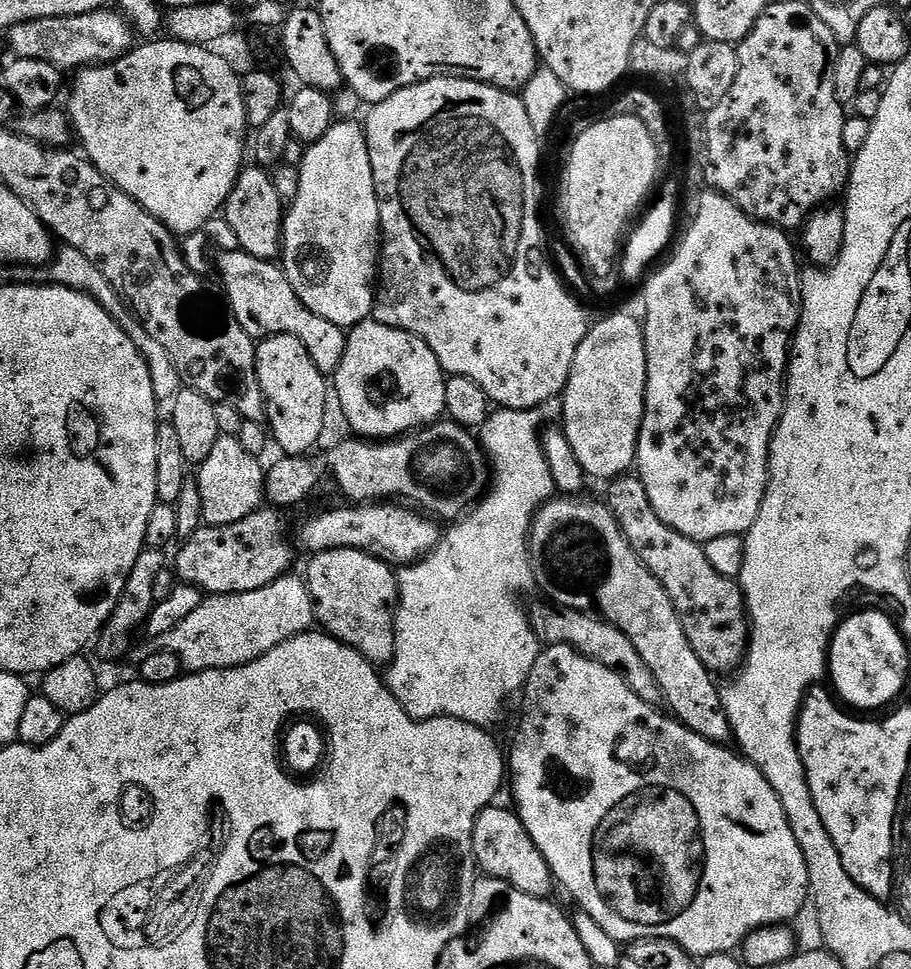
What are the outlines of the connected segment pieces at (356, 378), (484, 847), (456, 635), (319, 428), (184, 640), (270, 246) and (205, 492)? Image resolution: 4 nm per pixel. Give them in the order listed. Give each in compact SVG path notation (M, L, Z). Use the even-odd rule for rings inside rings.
M371 318L348 332L346 354L334 377L334 396L340 399L344 420L355 435L373 442L399 438L409 432L435 424L446 413L446 373L434 358L434 350L414 334L394 326L382 326Z
M489 806L481 812L476 825L472 831L472 849L476 852L476 862L481 873L487 874L489 877L497 880L503 880L509 889L517 892L525 892L531 896L551 897L554 889L554 877L550 866L546 862L546 858L542 858L542 854L538 850L538 846L534 846L534 842L530 838L530 834L524 828L520 817L516 815L511 807L496 808L497 806Z
M560 398L550 400L543 405L542 411L533 410L523 412L522 410L510 410L502 408L493 411L489 415L484 427L479 429L478 439L483 447L484 455L490 465L490 491L479 501L478 506L473 507L463 518L455 521L452 528L443 533L439 544L433 550L432 555L427 560L420 561L419 564L404 566L399 569L398 583L400 585L400 602L396 610L396 659L392 661L386 672L386 683L394 694L394 698L410 714L413 720L432 720L434 717L454 717L465 721L468 724L480 727L492 728L501 718L504 704L516 693L523 689L528 682L528 676L533 669L534 662L540 657L542 642L532 625L531 617L527 611L520 609L520 604L516 599L523 592L533 591L534 577L532 574L532 557L528 554L530 543L530 533L532 530L532 517L540 511L542 504L548 503L554 496L554 485L550 478L550 466L546 462L546 454L542 443L542 429L545 427L544 416L548 422L556 422L561 419L563 402Z
M269 336L256 346L256 373L266 405L266 420L270 425L270 436L290 456L311 453L311 448L324 432L324 415L328 412L330 384L320 373L318 366L306 354L306 346L298 338ZM272 423L272 424L271 424Z
M289 574L270 582L270 586L262 586L262 590L250 590L242 594L229 596L208 596L184 621L180 621L174 630L162 637L162 644L169 652L180 659L181 665L189 673L205 672L215 668L237 668L243 664L253 664L270 650L274 650L282 642L309 631L316 620L316 605L312 603L312 595L308 593L307 583L295 574Z
M248 166L241 171L222 209L222 219L234 232L239 251L259 260L275 261L281 255L285 215L285 205L278 198L271 175L259 166Z
M222 436L214 442L210 458L198 466L198 483L202 494L202 514L204 524L226 526L246 518L265 503L264 474L265 465L257 457L242 450L242 442L235 436Z

